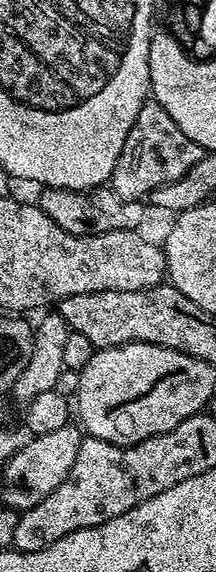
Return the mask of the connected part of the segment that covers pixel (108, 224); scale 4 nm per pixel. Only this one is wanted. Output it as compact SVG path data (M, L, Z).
M110 186L91 187L88 191L74 191L60 187L43 187L40 190L37 205L53 221L53 225L61 225L65 233L74 235L100 235L114 231L139 231L147 219L149 207L138 199L122 199L112 191Z

